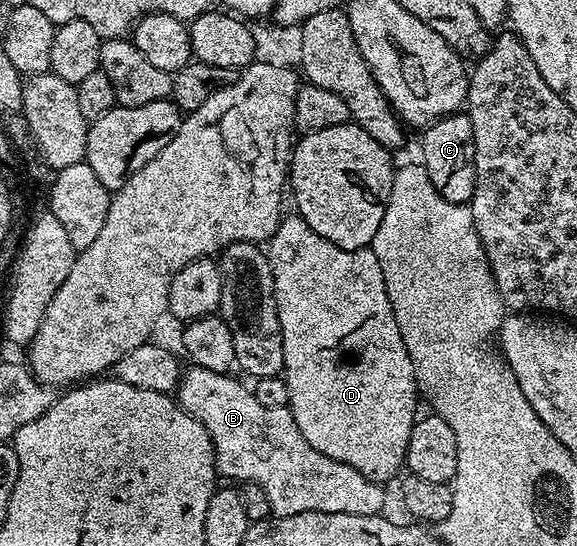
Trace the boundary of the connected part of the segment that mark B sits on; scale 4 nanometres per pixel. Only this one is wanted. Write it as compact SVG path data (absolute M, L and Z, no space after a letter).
M191 364L178 382L176 400L182 410L195 417L205 427L214 442L214 463L219 474L231 477L234 483L251 481L264 487L268 495L271 514L275 517L300 515L304 511L325 513L347 513L348 515L381 514L386 505L386 493L377 481L368 480L360 471L348 467L342 461L328 459L296 427L287 407L264 407L249 388L246 389L234 375L217 373L196 364Z

